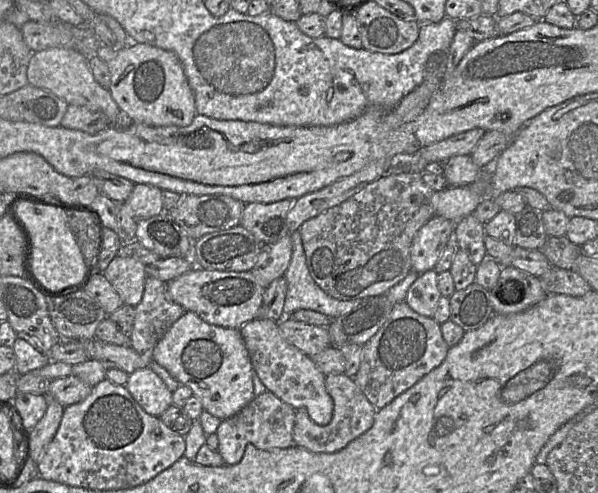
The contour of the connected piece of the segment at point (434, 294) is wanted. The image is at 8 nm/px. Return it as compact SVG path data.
M434 269L421 273L407 291L404 302L422 316L433 317L442 296L437 286L437 276Z

